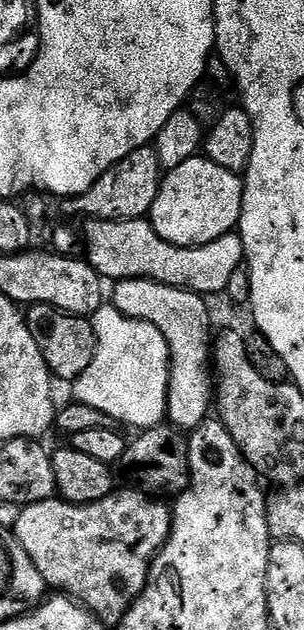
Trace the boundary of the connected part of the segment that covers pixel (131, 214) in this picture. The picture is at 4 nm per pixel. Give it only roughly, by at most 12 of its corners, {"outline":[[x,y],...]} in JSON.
{"outline":[[152,145],[113,165],[76,198],[28,195],[32,219],[146,217],[163,171]]}

